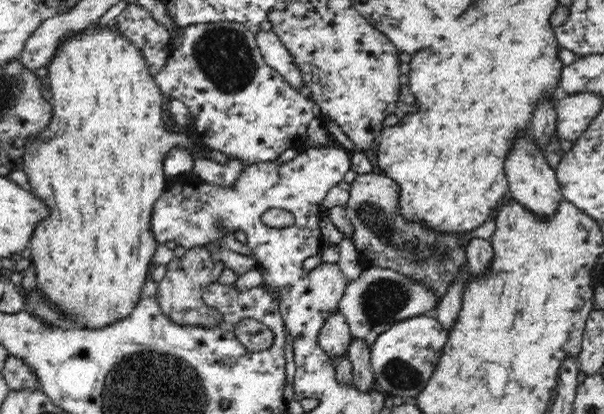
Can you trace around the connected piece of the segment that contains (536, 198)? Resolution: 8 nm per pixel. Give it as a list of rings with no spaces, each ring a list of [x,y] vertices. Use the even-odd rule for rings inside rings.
[[[528,134],[520,136],[509,153],[505,161],[505,174],[509,183],[508,195],[526,210],[536,214],[540,220],[547,220],[557,214],[563,200],[557,175],[548,166],[548,162],[538,150],[538,146],[534,144],[532,137]]]

